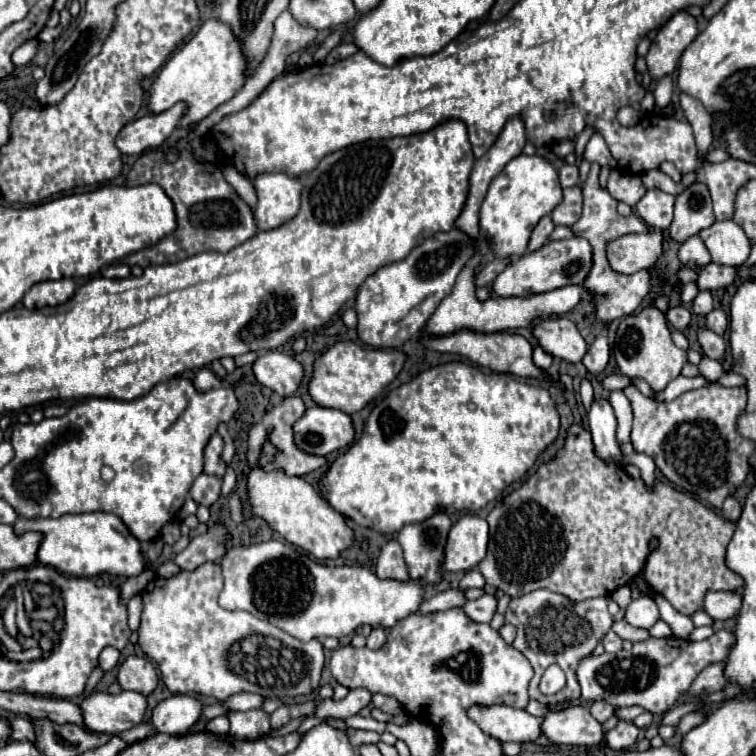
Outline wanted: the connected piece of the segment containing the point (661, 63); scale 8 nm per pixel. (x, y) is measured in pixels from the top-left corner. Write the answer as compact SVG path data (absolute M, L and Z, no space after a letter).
M676 12L656 34L646 54L646 64L654 80L664 74L672 74L678 66L682 52L698 34L698 22L692 14Z

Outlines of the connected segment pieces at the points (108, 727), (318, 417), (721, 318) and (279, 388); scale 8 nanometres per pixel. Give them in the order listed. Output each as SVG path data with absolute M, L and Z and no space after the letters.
M92 692L82 704L82 712L84 712L84 722L90 730L96 732L106 732L106 734L118 734L118 732L126 732L130 728L134 728L136 724L140 724L144 720L146 714L146 706L148 700L144 694L140 692L120 692L116 696L108 694L108 692Z
M314 406L294 424L294 440L308 454L328 456L334 450L346 448L354 440L354 424L342 410Z
M712 310L708 316L706 316L706 328L710 328L712 332L716 334L724 334L726 328L728 328L728 316L724 310Z
M270 350L258 356L254 362L254 374L260 384L272 388L284 398L292 396L300 388L304 380L304 366L284 352Z

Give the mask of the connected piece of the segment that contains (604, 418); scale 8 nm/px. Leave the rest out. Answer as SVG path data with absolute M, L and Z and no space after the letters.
M606 398L592 402L588 410L588 424L596 454L604 462L622 462L622 454L616 442L616 416L612 404Z

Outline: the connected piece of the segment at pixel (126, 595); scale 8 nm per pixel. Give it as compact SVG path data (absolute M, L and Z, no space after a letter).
M146 570L146 572L142 572L142 574L136 576L136 578L128 578L128 580L122 584L122 588L120 588L120 600L122 600L122 602L128 602L132 596L136 596L136 594L152 580L152 576L154 576L154 572L152 572L152 570Z

